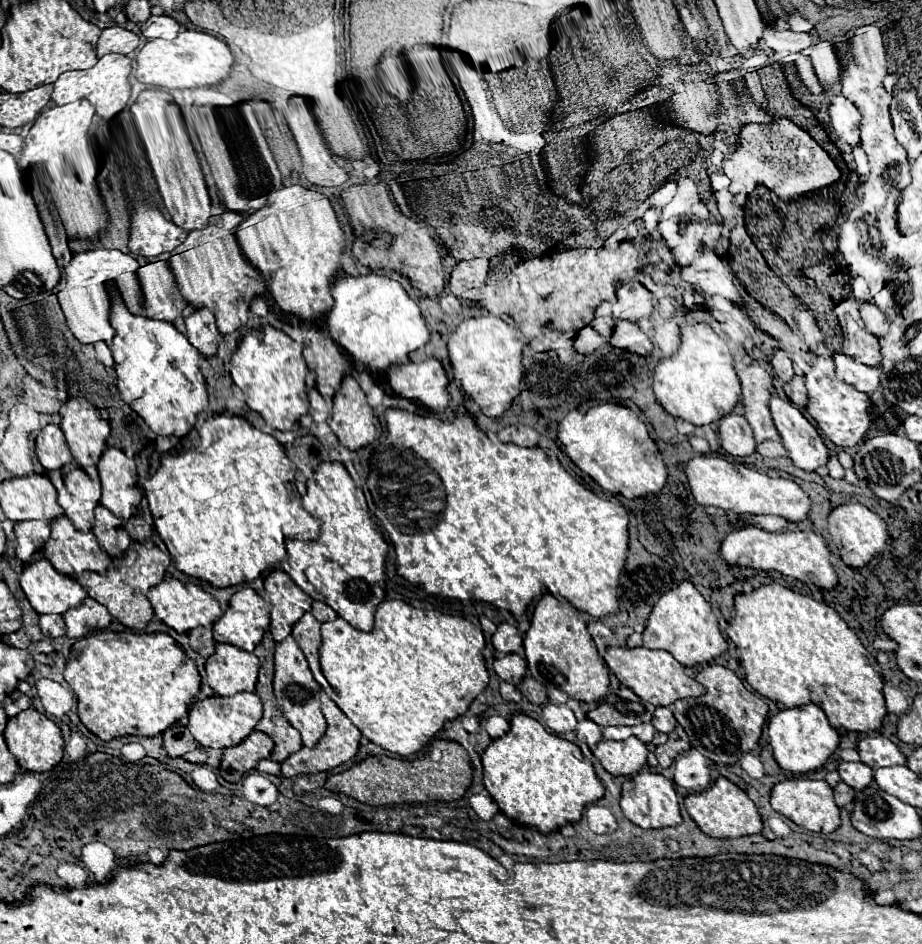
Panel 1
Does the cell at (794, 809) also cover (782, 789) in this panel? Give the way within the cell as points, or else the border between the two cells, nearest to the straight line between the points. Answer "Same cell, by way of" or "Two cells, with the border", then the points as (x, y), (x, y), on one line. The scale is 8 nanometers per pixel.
Same cell, by way of (786, 799)

